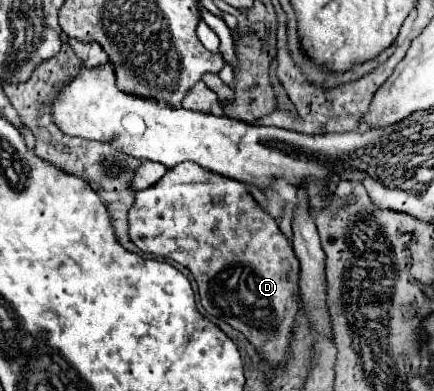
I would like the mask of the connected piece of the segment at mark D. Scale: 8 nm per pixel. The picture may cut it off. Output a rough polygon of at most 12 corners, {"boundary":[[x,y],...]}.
{"boundary":[[194,162],[128,236],[276,366],[300,264],[242,182]]}

